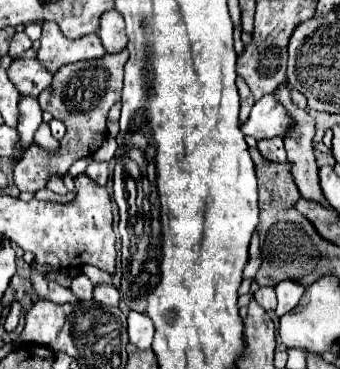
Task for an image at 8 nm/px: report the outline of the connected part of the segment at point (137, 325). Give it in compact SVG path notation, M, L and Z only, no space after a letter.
M129 312L129 342L137 348L149 348L153 342L153 322L139 312Z

